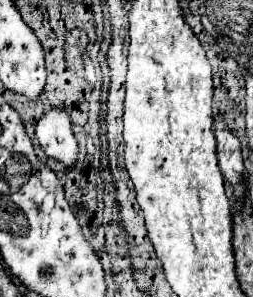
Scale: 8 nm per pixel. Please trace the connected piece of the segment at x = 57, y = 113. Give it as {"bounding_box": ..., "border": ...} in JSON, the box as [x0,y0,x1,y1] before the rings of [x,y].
{"bounding_box":[35,108,79,170],"border":[[[49,108],[35,124],[35,134],[47,158],[55,158],[69,170],[75,166],[79,156],[79,142],[73,136],[67,112]]]}

